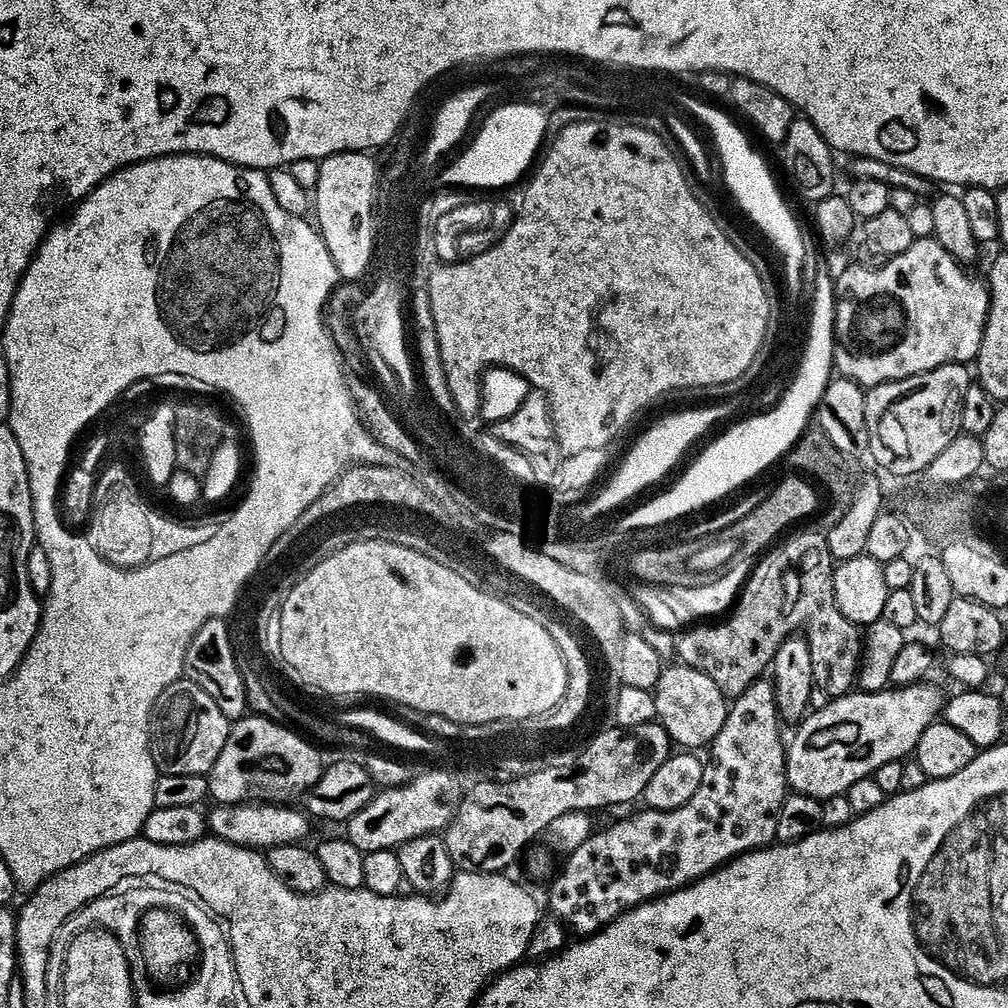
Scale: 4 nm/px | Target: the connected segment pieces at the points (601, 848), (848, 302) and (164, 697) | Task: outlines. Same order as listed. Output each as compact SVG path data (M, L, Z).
M765 678L759 680L754 686L750 686L750 690L746 690L746 694L735 697L734 703L728 709L728 717L726 718L726 726L722 726L722 734L718 734L718 738L710 745L710 753L712 752L712 761L709 759L704 765L704 773L702 774L702 786L698 786L698 791L694 794L694 798L690 798L690 802L686 802L686 806L682 806L678 810L654 810L645 807L644 812L636 812L633 816L628 816L625 820L620 820L617 824L612 824L609 828L593 831L587 842L574 849L567 857L568 860L563 861L562 867L557 871L554 879L551 881L552 889L548 892L548 904L551 915L564 921L565 925L577 937L587 938L600 932L608 924L614 923L623 912L628 912L631 908L636 908L640 904L647 904L650 900L657 900L660 896L668 896L671 892L677 892L679 888L688 888L691 884L696 884L702 877L709 876L711 872L717 868L724 867L731 860L737 860L739 856L744 856L748 852L759 852L762 848L767 848L777 843L776 835L778 834L778 814L782 814L782 806L786 802L786 798L790 794L790 785L788 782L788 758L786 755L786 736L780 733L780 724L782 725L782 717L780 715L780 707L776 701L776 686L771 679Z
M935 238L931 240L916 240L906 254L891 257L881 268L863 268L856 264L853 268L848 268L844 273L835 277L836 287L836 358L835 371L845 380L853 380L855 384L871 390L880 384L889 384L895 380L905 380L918 374L926 374L930 370L938 370L947 364L971 365L980 352L982 338L984 337L984 327L988 321L988 311L992 294L988 291L988 285L983 279L971 276L971 271L966 270L965 265L955 260Z
M181 678L168 687L158 698L150 718L150 738L152 739L152 757L160 774L198 774L207 776L212 771L214 762L218 762L218 754L222 754L222 746L226 746L230 721L222 710L218 710L218 702L202 690L193 680Z

